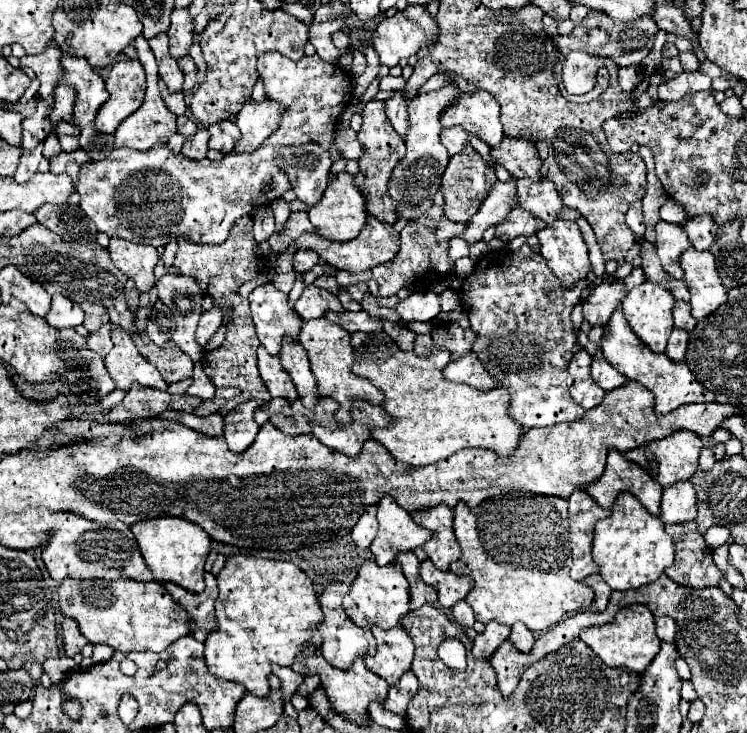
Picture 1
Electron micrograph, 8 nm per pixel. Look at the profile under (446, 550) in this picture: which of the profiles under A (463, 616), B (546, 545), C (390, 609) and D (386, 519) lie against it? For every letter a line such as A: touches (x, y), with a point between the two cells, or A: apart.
A: apart
B: touches (455, 538)
C: apart
D: touches (421, 526)

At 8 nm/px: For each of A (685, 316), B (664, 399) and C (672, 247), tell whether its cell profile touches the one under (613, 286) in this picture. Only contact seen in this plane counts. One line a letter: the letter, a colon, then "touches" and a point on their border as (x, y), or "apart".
A: apart
B: touches (611, 315)
C: apart

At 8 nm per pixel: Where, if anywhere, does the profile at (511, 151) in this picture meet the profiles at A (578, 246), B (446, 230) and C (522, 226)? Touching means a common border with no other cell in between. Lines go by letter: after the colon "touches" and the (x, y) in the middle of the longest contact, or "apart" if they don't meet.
A: apart
B: apart
C: apart

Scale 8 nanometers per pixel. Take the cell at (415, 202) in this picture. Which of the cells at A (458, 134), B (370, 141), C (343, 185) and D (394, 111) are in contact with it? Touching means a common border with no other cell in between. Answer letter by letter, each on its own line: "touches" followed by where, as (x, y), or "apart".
A: touches (443, 143)
B: touches (389, 177)
C: apart
D: touches (407, 119)

